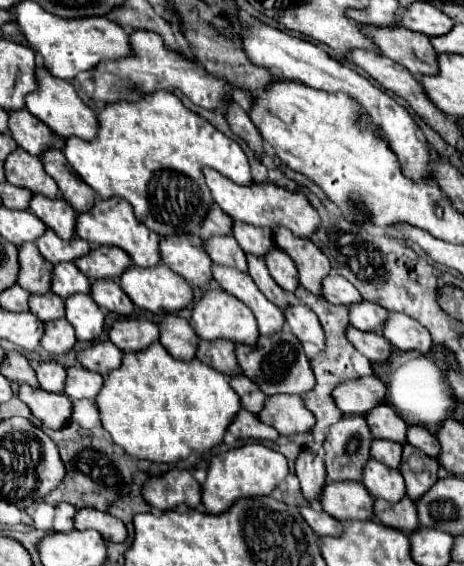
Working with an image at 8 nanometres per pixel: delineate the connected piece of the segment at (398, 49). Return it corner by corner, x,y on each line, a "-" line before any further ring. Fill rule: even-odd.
357,24
357,26
361,26
361,30
365,30
365,34
369,34
369,38
373,38
375,46
381,50
383,56
405,66
413,76
437,74
435,50
433,50
429,38
425,38
425,34
417,34
417,32
407,30
403,26
365,26
365,24

